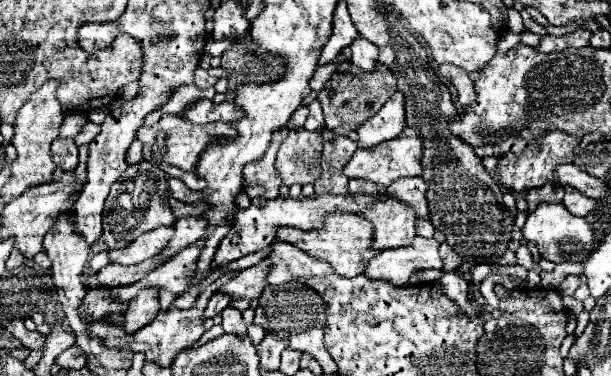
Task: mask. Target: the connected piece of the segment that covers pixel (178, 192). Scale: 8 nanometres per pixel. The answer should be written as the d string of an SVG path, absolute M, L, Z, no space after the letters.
M168 174L166 175L166 178L173 192L173 196L174 198L177 198L177 200L186 203L193 203L203 198L202 192L190 190L181 180L173 178Z

